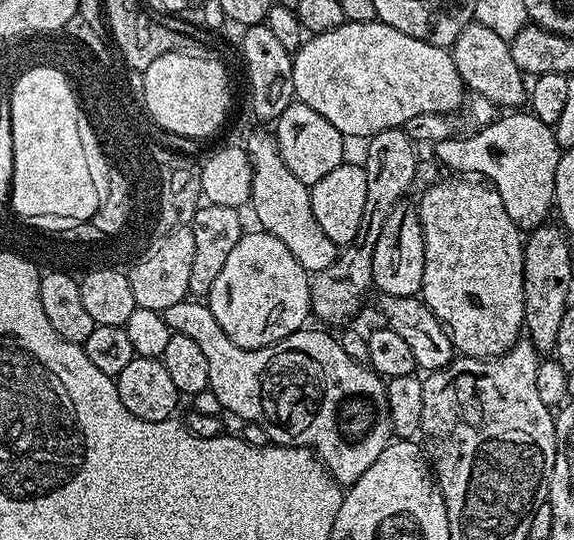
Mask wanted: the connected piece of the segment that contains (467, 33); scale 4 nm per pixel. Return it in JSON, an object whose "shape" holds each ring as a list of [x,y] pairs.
{"shape":[[[472,20],[470,24],[457,36],[453,47],[457,72],[461,76],[464,87],[471,94],[485,96],[496,108],[502,108],[507,112],[515,112],[519,106],[528,101],[529,82],[522,70],[517,68],[517,63],[513,61],[511,43],[484,24]]]}

